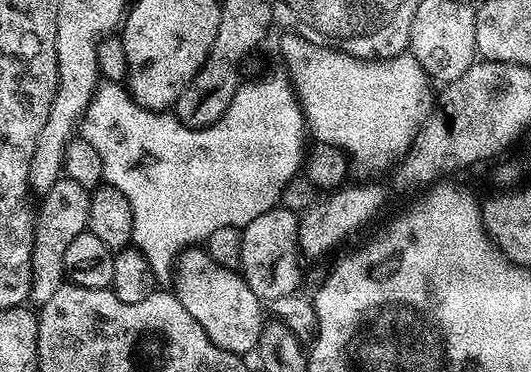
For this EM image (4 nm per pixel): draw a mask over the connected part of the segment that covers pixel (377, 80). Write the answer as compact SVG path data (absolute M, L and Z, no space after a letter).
M290 31L282 34L284 37L279 41L279 49L283 52L283 59L291 71L291 79L295 83L295 89L291 86L291 81L283 73L267 73L264 77L259 77L256 81L244 80L239 86L239 90L233 95L225 115L217 119L204 129L191 129L185 123L181 123L174 112L160 111L157 109L146 109L141 107L134 99L130 92L122 84L100 84L95 91L95 98L91 101L90 107L87 108L85 120L81 125L82 140L93 143L93 148L97 150L97 155L101 155L103 160L103 179L106 184L117 187L125 199L129 199L129 207L133 207L133 235L131 236L134 248L149 259L149 267L153 267L153 275L156 282L172 280L173 274L177 269L177 262L187 249L199 247L206 242L217 227L229 227L230 225L242 227L248 225L257 215L265 215L265 211L276 208L283 200L283 193L287 190L287 185L300 172L301 166L305 161L305 149L303 153L303 111L307 115L307 123L315 132L315 141L325 145L336 145L344 153L355 157L363 165L376 165L377 168L383 169L394 166L402 157L407 154L417 131L423 126L427 116L433 108L433 89L429 86L429 78L425 71L421 69L421 64L417 59L411 56L410 52L403 53L400 57L391 57L388 61L359 61L356 57L350 57L347 53L337 53L329 47L321 47L317 43L309 43L309 39L298 37L297 34Z

